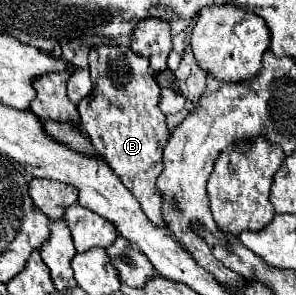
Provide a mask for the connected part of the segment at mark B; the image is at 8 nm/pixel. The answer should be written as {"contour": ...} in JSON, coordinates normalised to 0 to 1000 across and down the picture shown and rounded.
{"contour":[[[385,153],[311,159],[297,180],[297,214],[304,214],[304,268],[311,268],[318,295],[311,295],[311,315],[264,349],[277,437],[311,471],[318,505],[351,532],[351,546],[378,566],[378,580],[405,600],[405,614],[466,675],[493,736],[520,763],[547,769],[554,763],[547,715],[541,715],[547,708],[547,654],[541,654],[541,641],[527,641],[527,600],[547,586],[547,566],[554,566],[547,505],[554,505],[574,451],[561,431],[561,397],[534,363],[541,295],[507,247],[500,207],[486,193],[459,186],[439,159],[385,159]]]}

